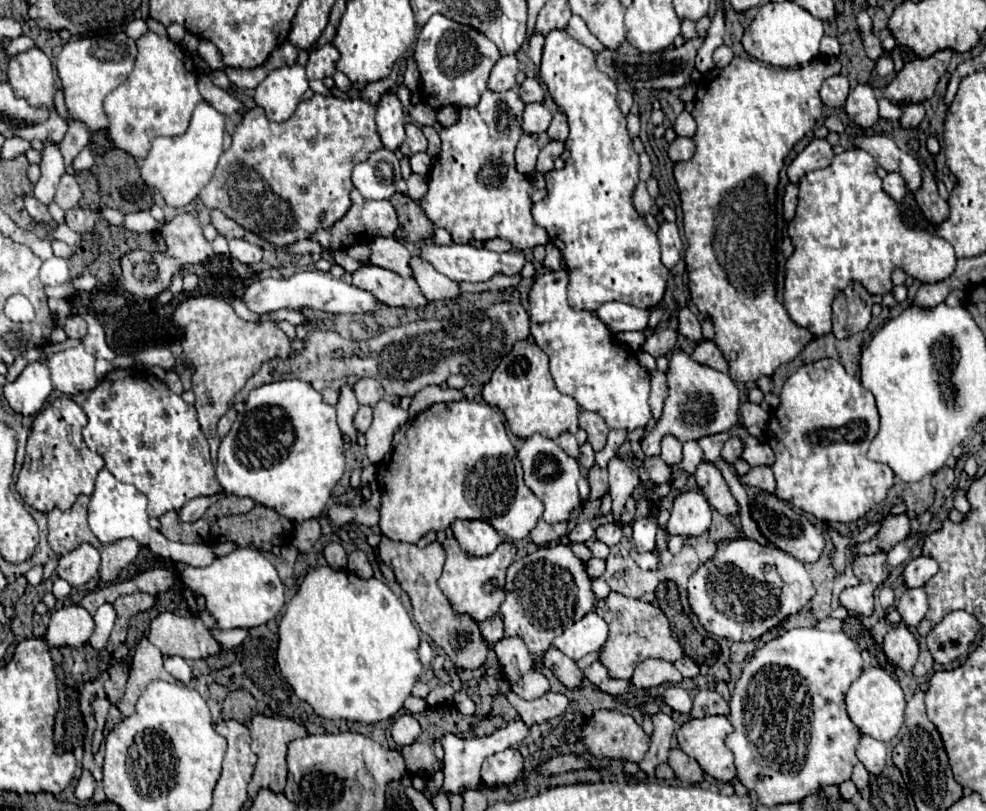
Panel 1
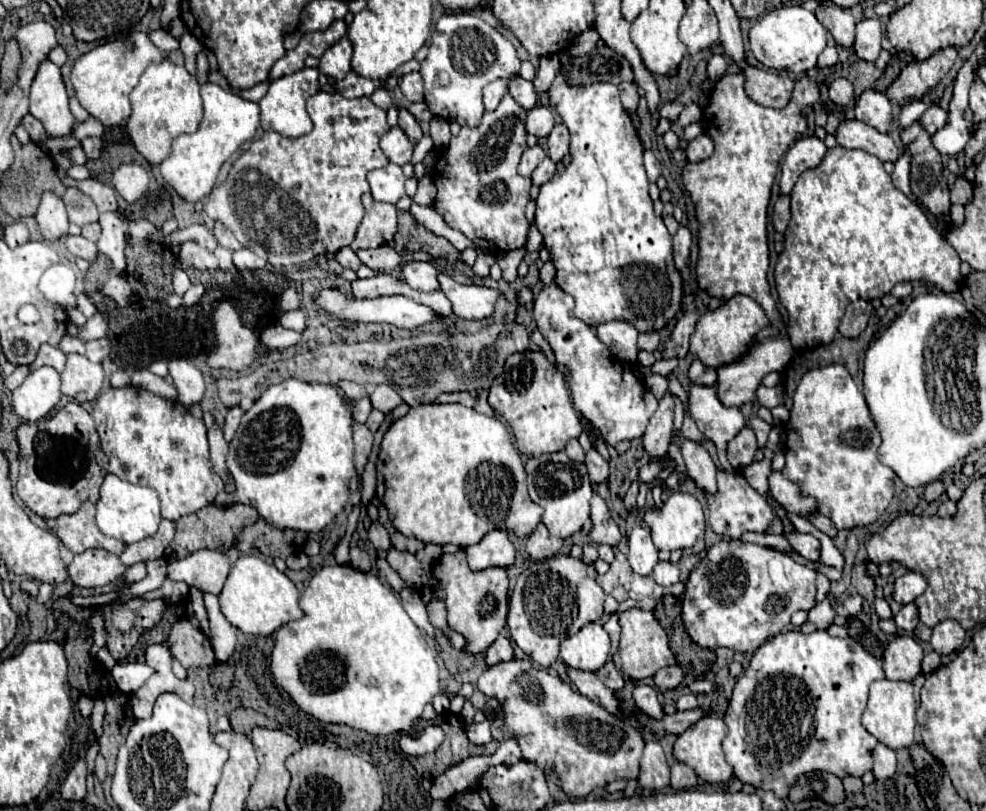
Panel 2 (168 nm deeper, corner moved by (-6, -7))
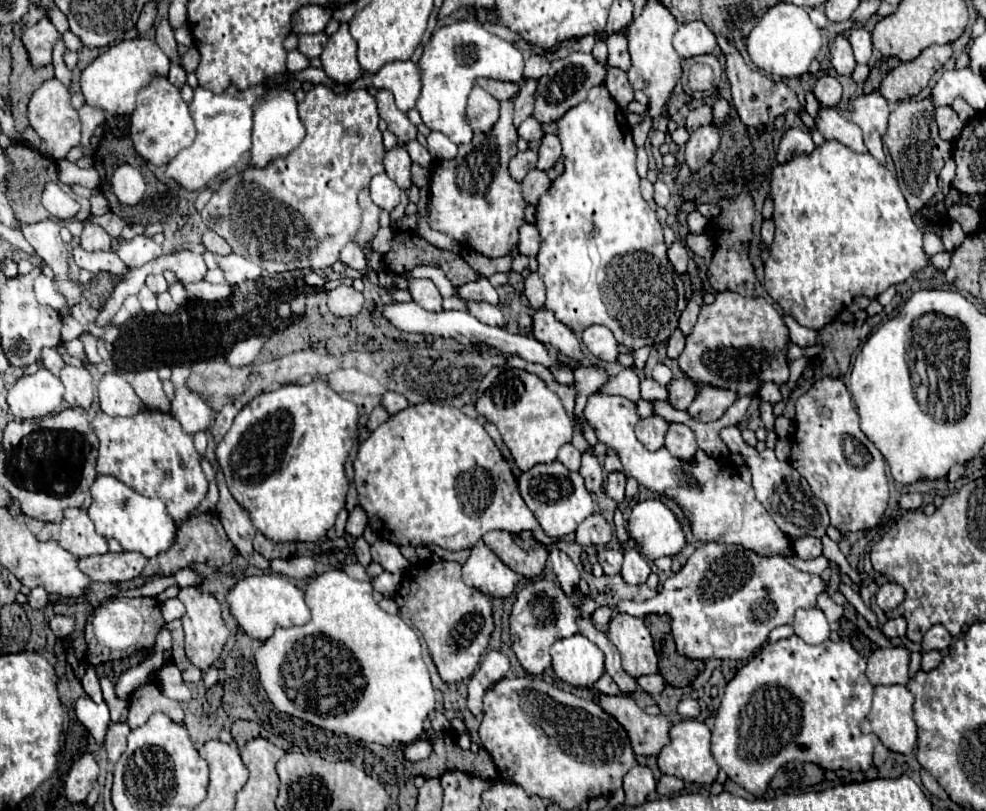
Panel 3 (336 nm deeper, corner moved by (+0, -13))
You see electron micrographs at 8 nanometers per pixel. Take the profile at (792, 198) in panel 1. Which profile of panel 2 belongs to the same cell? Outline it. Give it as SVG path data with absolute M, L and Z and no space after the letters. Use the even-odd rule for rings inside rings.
M781 195L773 207L773 225L781 233L787 229L787 223L789 223L789 203L791 203L791 197Z

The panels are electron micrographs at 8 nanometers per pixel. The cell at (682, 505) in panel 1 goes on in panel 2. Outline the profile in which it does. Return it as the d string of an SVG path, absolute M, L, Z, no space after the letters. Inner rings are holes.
M671 493L661 509L647 511L645 523L651 527L657 549L687 549L705 533L705 513L701 503L689 493Z

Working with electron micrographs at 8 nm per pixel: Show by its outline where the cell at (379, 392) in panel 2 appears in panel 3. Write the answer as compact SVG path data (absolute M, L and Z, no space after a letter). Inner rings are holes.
M387 391L383 395L383 407L393 415L393 413L399 413L403 409L409 407L409 401L401 395L401 393L395 393L395 391Z

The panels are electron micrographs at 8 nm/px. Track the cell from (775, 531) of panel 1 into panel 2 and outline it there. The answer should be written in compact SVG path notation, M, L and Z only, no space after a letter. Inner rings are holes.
M787 531L783 533L783 537L789 541L789 545L793 547L793 551L797 551L801 557L809 559L809 561L819 561L819 539L815 539L813 535L807 533L797 533L797 531Z

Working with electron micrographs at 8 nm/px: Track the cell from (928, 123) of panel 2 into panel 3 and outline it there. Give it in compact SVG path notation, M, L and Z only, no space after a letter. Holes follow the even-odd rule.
M937 107L935 111L935 119L939 125L939 135L943 141L957 141L959 133L963 131L963 121L957 117L957 113L951 107Z

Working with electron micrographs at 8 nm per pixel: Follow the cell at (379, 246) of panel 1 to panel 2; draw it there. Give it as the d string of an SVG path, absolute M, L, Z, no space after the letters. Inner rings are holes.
M409 261L403 265L401 275L405 277L405 281L417 289L417 291L435 291L439 289L437 283L437 269L431 263L423 263L423 261Z

